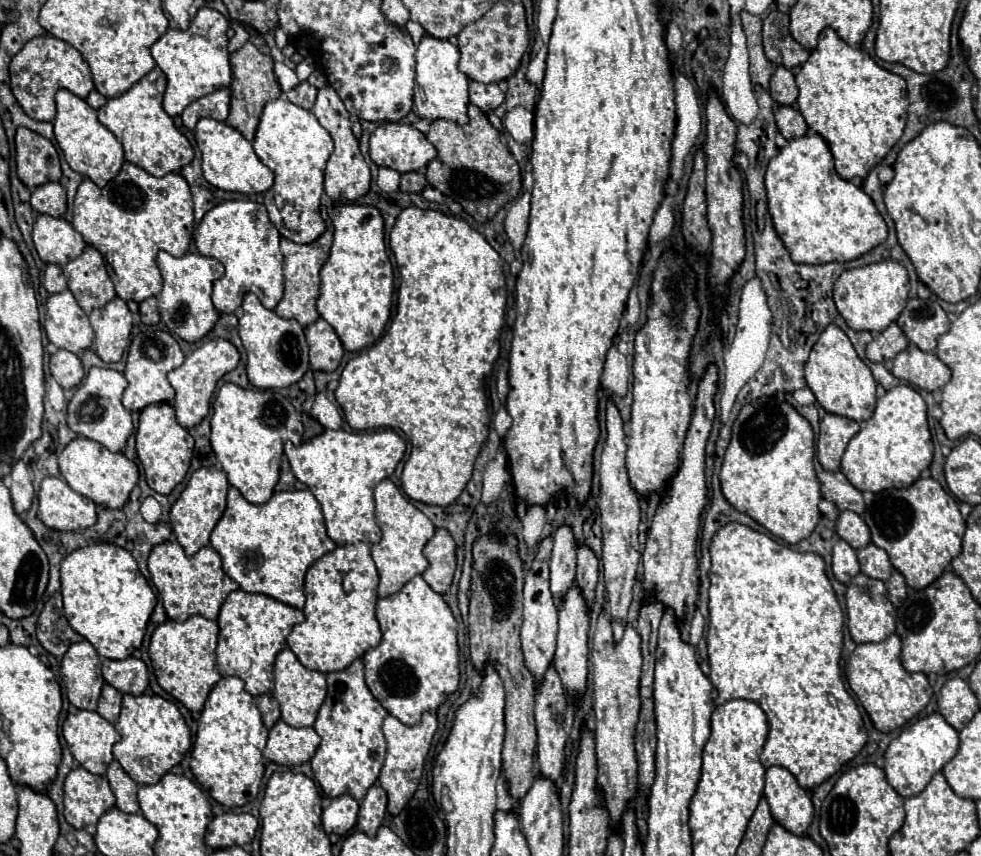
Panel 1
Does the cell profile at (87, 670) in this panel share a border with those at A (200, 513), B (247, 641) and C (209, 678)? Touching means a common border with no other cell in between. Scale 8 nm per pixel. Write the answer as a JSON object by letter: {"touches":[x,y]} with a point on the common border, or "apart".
{"A":"apart","B":"apart","C":"apart"}

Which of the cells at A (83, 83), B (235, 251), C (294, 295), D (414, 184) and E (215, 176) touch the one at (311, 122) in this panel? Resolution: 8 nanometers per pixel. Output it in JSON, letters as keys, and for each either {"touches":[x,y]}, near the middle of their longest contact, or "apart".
{"A":"apart","B":{"touches":[271,221]},"C":{"touches":[311,241]},"D":"apart","E":{"touches":[264,165]}}

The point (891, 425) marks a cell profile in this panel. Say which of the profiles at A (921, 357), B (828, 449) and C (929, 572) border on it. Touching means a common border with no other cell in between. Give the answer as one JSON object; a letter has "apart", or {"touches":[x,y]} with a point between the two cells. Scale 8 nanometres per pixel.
{"A":{"touches":[911,385]},"B":{"touches":[846,447]},"C":{"touches":[897,488]}}

